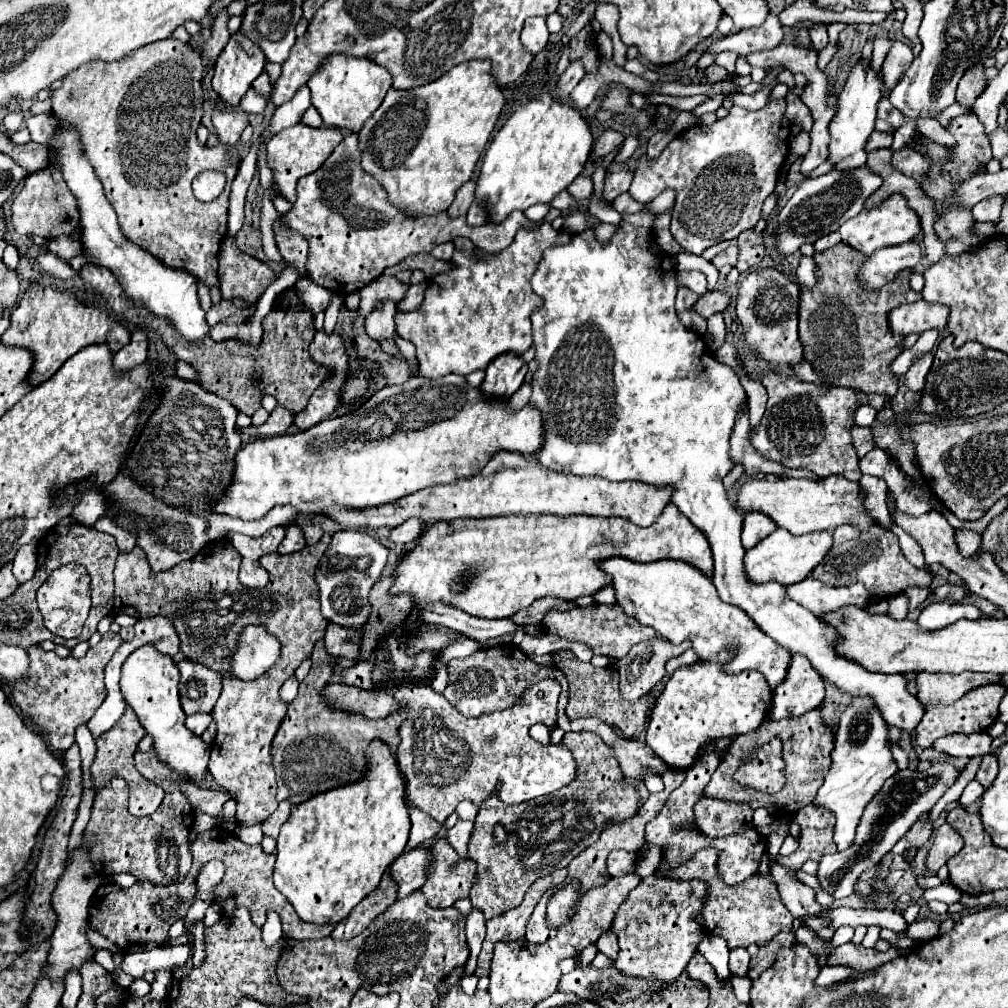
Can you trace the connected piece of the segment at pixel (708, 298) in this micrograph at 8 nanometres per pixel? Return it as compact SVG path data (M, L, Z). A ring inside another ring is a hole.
M714 290L714 292L708 292L708 294L700 296L698 302L696 302L696 306L694 306L694 310L700 316L710 318L716 312L724 312L728 308L730 300L732 300L732 294L728 290Z

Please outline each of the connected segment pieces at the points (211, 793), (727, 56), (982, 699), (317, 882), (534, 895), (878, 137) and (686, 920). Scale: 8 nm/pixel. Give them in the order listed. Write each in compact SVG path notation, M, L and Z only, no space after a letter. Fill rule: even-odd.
M178 782L178 784L186 792L194 812L204 812L204 814L210 814L210 816L220 816L224 820L224 824L228 822L224 818L222 810L224 810L224 802L234 800L232 794L226 794L222 790L204 790L204 788L196 786L194 782Z
M720 52L718 58L716 58L716 64L724 66L728 70L728 74L734 74L736 60L738 60L738 54L734 54L734 52Z
M990 684L990 686L980 686L972 692L966 692L958 702L948 704L948 706L940 706L938 710L926 710L922 722L916 728L916 744L920 748L930 748L934 744L934 740L948 736L948 734L956 734L956 732L986 732L988 726L992 726L998 718L998 704L1002 700L1002 696L1006 694L1006 688L1002 684Z
M384 742L370 744L368 774L356 784L318 794L292 810L290 820L282 826L276 848L274 884L290 900L296 914L312 924L338 924L348 918L350 910L378 888L388 864L398 858L408 842L410 818L404 802L404 780L394 754Z
M556 870L550 876L538 878L526 892L524 900L520 906L516 906L514 910L508 910L506 914L500 914L498 918L492 918L486 922L486 938L482 942L482 950L478 956L478 966L476 966L476 976L488 976L490 972L490 962L492 962L492 954L494 954L494 944L496 942L514 942L524 938L524 928L526 922L532 914L532 910L536 908L536 904L540 902L542 894L546 890L552 890L556 886L560 886L568 876L568 870Z
M872 132L866 142L866 152L872 152L872 150L878 150L880 148L890 148L892 144L892 134L886 134L886 132Z
M650 874L640 880L640 884L628 894L626 902L618 908L612 930L618 934L618 958L616 958L616 968L622 970L624 974L630 976L640 976L640 978L662 978L662 982L672 982L674 978L680 976L680 972L686 968L688 958L696 952L700 940L708 934L704 918L702 918L702 906L708 896L710 886L704 880L670 880L662 878L658 874Z

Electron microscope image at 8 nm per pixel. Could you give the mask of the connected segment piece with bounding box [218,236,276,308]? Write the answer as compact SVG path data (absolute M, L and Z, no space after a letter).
M226 236L220 246L220 290L222 298L234 300L242 298L256 308L258 298L276 280L276 274L262 260L240 252L232 236Z

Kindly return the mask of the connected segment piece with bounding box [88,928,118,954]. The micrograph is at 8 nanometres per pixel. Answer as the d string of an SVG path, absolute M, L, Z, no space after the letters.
M88 928L88 938L90 938L90 942L96 949L108 949L112 954L118 949L116 944L107 938L104 938L104 936L98 936L98 932L94 932L92 928Z

